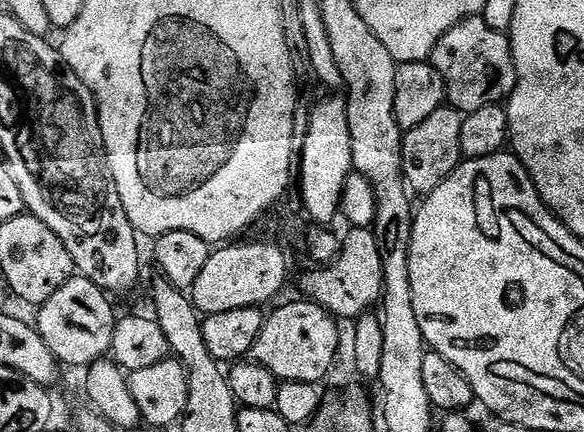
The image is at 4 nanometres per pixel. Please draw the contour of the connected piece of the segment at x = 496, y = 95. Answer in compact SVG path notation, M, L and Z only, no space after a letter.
M481 17L461 21L433 49L429 60L443 78L446 102L460 113L476 111L487 103L502 104L515 88L511 41L504 32L489 29Z

